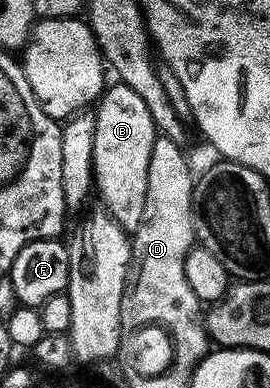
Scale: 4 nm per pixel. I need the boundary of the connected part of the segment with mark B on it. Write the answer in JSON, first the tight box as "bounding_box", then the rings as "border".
{"bounding_box":[93,83,159,231],"border":[[[113,83],[101,94],[93,113],[95,119],[95,147],[93,148],[93,185],[95,193],[101,196],[100,204],[106,213],[112,215],[127,231],[135,230],[143,219],[143,207],[147,203],[147,167],[151,163],[151,147],[159,136],[151,111],[140,95],[131,87]]]}

